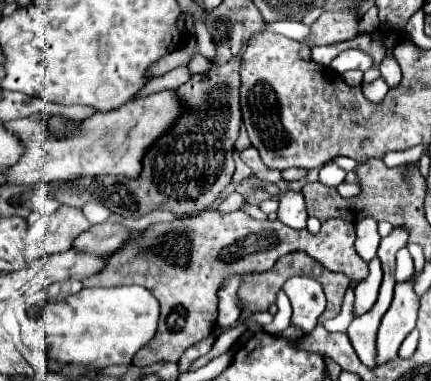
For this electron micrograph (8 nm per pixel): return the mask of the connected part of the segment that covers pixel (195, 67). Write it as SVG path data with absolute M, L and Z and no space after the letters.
M195 56L191 60L191 64L189 64L191 74L207 74L209 68L211 68L211 62L207 58L203 58L203 56Z

